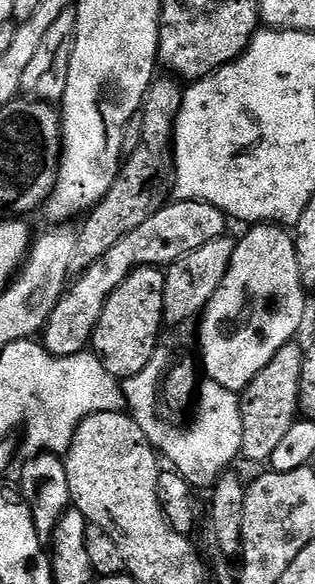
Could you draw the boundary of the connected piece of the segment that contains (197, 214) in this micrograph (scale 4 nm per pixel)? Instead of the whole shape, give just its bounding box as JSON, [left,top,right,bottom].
[44,199,227,355]

